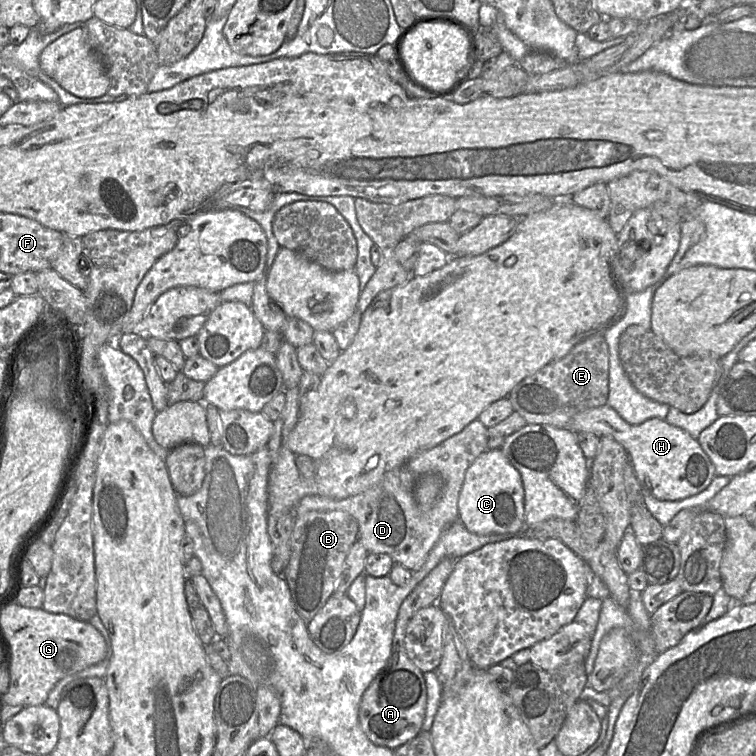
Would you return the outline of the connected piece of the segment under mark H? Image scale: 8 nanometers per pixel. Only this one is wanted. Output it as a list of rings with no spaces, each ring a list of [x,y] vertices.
[[[605,404],[577,413],[567,428],[574,433],[589,432],[598,437],[611,436],[619,442],[628,452],[645,493],[660,500],[682,500],[696,495],[706,489],[716,476],[715,467],[698,440],[665,419],[650,418],[633,425]]]

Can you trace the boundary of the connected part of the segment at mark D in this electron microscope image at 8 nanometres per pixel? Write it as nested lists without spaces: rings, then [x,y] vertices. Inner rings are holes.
[[[475,419],[460,432],[417,453],[387,472],[384,478],[370,489],[342,500],[308,495],[296,505],[294,514],[304,514],[311,510],[345,511],[357,521],[358,540],[368,553],[388,554],[395,564],[402,565],[411,572],[418,571],[445,527],[458,519],[458,498],[465,473],[474,460],[487,449],[487,428]],[[427,473],[440,475],[444,486],[436,503],[430,509],[423,510],[417,504],[413,491],[418,478]]]

